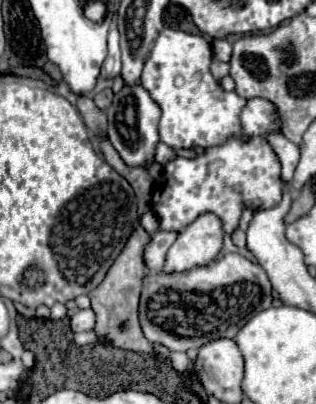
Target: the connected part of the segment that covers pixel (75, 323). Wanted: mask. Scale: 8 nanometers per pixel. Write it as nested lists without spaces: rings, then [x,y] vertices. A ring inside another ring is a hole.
[[[78,310],[70,320],[72,320],[72,330],[74,332],[86,332],[86,330],[94,328],[96,314],[92,310]]]

